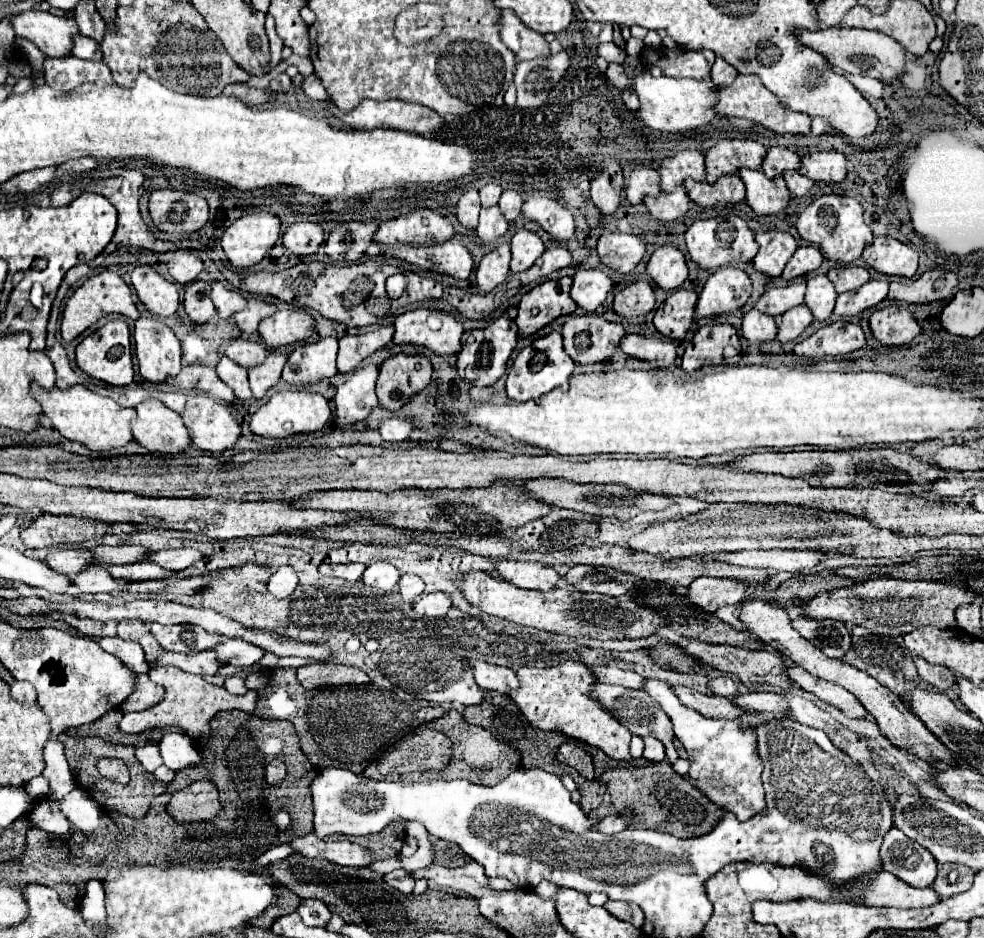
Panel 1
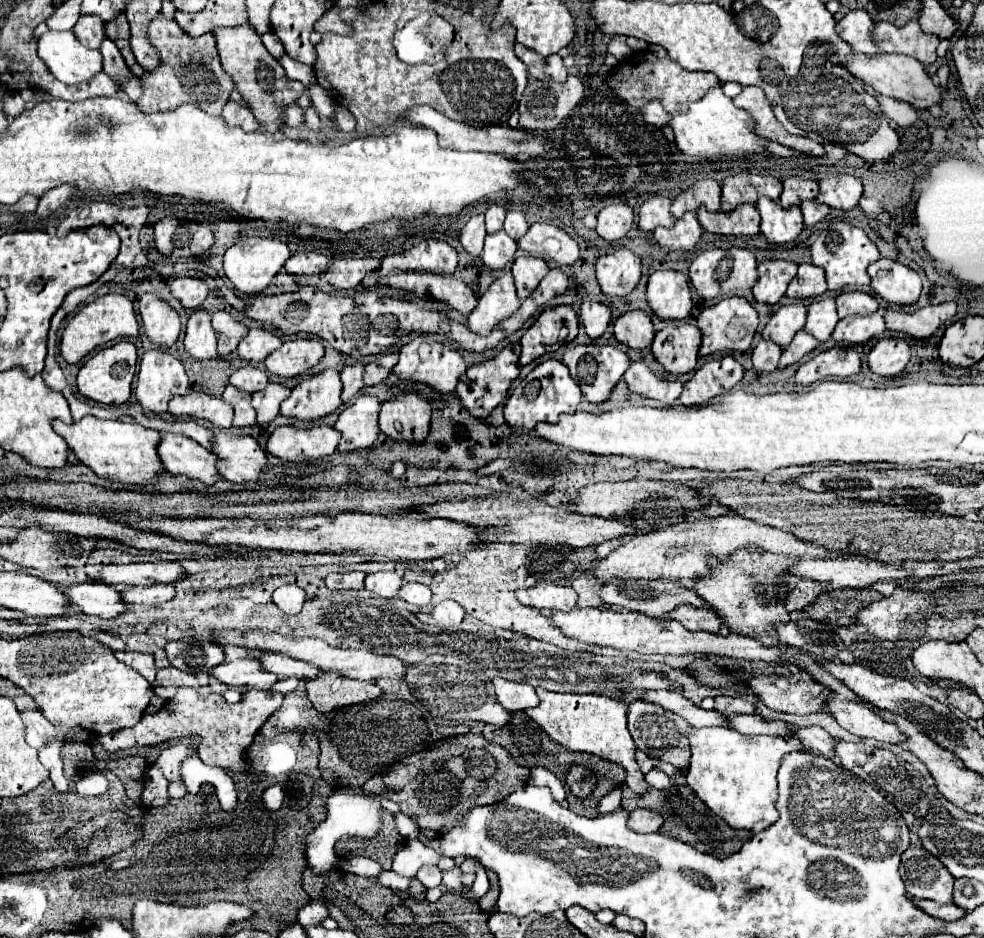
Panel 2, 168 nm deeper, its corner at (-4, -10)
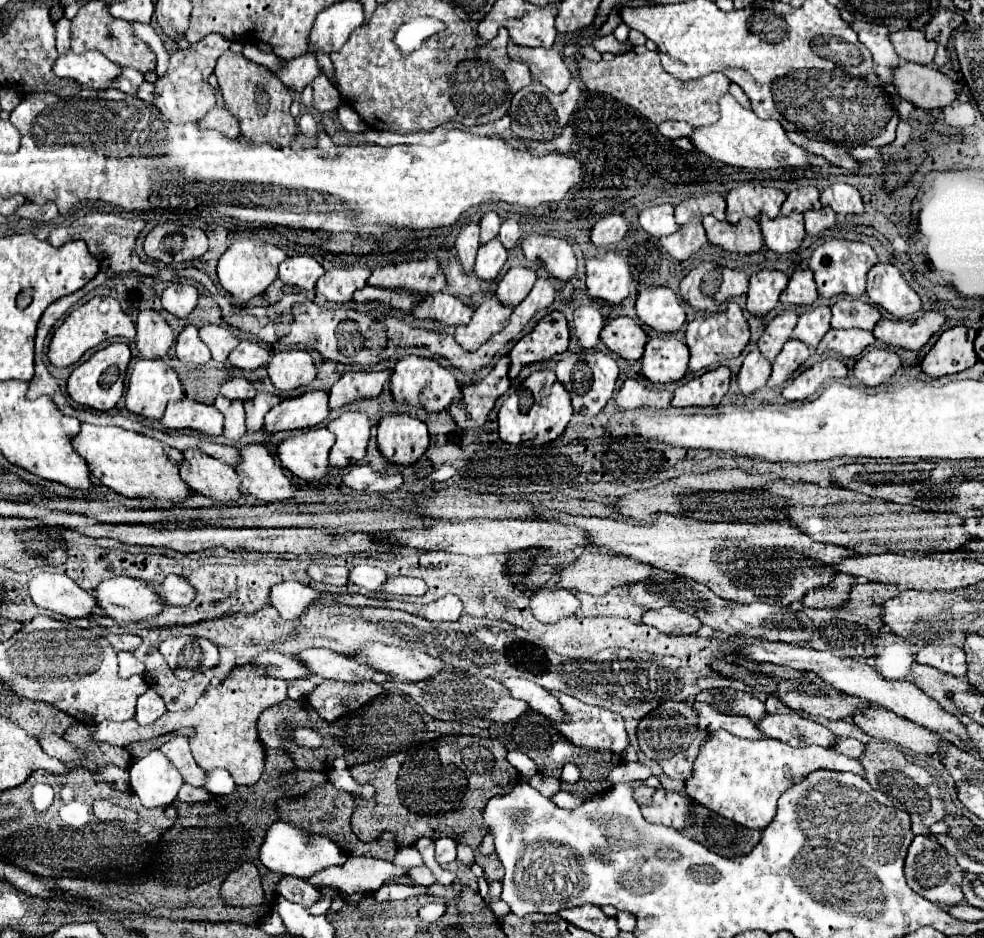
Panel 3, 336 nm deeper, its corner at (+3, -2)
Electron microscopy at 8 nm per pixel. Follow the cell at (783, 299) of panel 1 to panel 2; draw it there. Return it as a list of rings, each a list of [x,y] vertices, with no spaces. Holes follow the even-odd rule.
[[[801,302],[781,306],[775,314],[771,314],[761,336],[767,340],[773,340],[781,348],[785,348],[791,342],[791,338],[795,336],[795,332],[805,326],[805,316],[807,316],[807,308]]]

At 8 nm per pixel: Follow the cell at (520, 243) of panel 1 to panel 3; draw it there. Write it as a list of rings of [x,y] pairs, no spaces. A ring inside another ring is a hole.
[[[514,266],[498,282],[496,298],[500,300],[500,304],[518,306],[530,294],[534,282],[536,282],[536,272],[534,270]]]

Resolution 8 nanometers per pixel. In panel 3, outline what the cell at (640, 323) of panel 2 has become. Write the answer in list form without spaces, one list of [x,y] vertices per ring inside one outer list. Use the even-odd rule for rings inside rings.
[[[622,316],[622,318],[608,322],[604,326],[600,338],[610,352],[616,352],[628,364],[642,358],[644,346],[646,346],[646,340],[648,340],[642,326],[638,326],[636,320],[632,320],[628,316]]]

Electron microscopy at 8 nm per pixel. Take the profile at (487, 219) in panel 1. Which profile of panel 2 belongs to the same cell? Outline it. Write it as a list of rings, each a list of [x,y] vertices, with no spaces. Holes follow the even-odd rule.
[[[499,230],[499,232],[487,234],[485,248],[481,252],[481,260],[487,268],[501,270],[513,260],[515,250],[517,250],[517,242],[511,240],[505,230]]]

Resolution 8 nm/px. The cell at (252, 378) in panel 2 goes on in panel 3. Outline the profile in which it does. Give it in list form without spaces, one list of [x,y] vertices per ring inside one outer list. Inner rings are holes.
[[[232,378],[228,382],[222,384],[220,394],[228,400],[254,400],[254,396],[258,394],[252,386],[252,382],[248,382],[246,378]]]

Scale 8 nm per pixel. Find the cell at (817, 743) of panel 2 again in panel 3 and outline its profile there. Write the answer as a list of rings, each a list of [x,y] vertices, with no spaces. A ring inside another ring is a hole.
[[[840,738],[840,742],[836,742],[834,746],[836,750],[840,750],[842,754],[846,754],[848,758],[854,758],[854,760],[860,760],[860,756],[864,756],[864,744],[854,740],[854,738]]]

